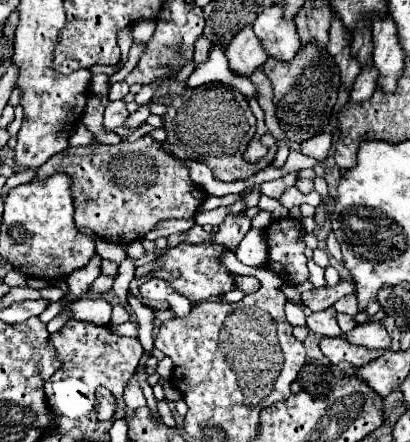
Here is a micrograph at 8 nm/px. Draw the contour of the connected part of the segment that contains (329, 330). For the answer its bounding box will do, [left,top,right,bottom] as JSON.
[307,316,343,336]

